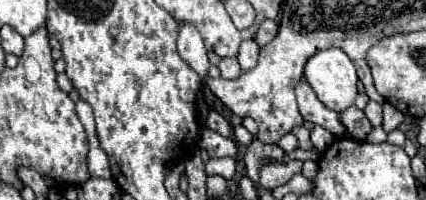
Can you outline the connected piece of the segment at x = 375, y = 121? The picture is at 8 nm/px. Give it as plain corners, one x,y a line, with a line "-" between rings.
369,101
365,107
365,115
371,123
371,127
379,127
381,125
381,105
375,101

